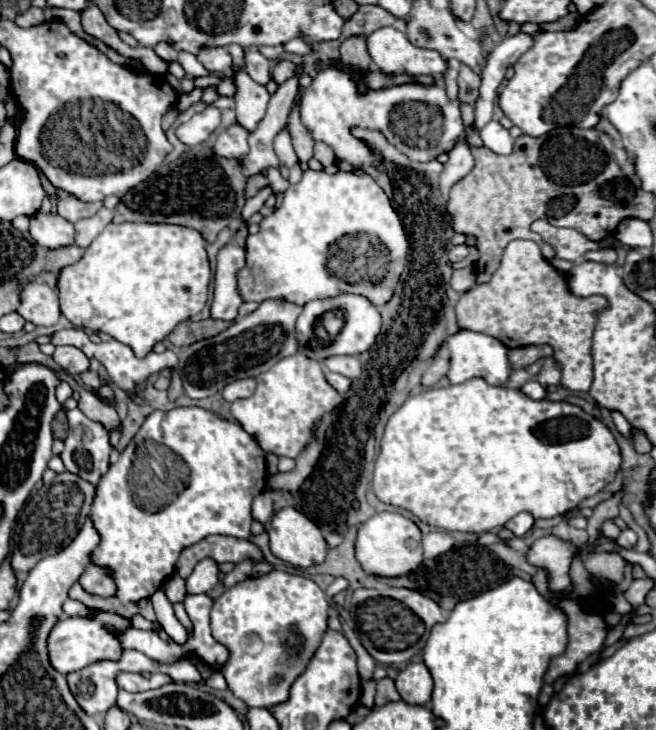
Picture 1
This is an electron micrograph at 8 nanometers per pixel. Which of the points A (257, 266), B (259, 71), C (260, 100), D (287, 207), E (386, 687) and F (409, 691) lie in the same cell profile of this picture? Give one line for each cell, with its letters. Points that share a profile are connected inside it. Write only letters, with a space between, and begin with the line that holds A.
A D
B
C
E
F

